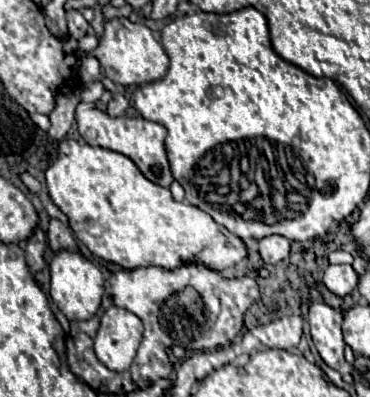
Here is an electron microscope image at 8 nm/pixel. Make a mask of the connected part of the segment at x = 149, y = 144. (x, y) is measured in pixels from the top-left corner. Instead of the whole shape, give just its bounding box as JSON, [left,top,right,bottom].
[76,102,174,188]

